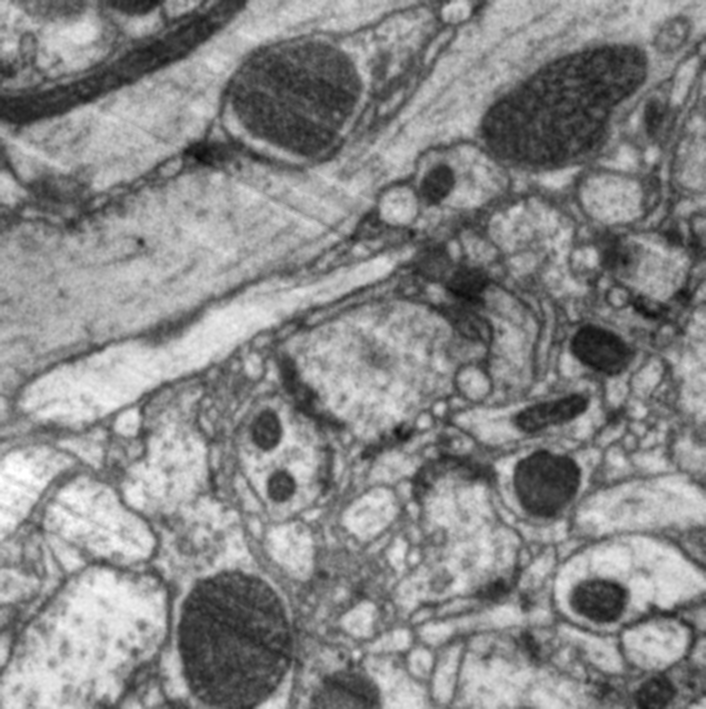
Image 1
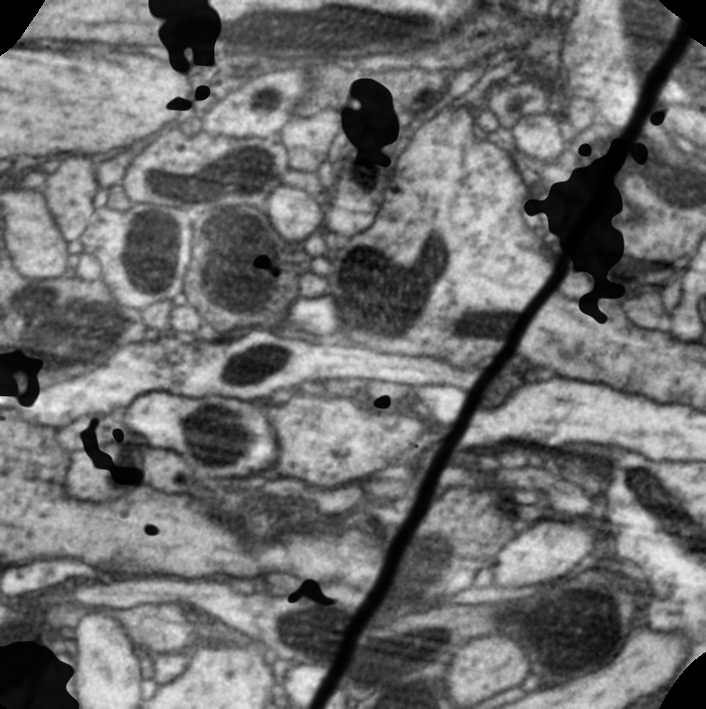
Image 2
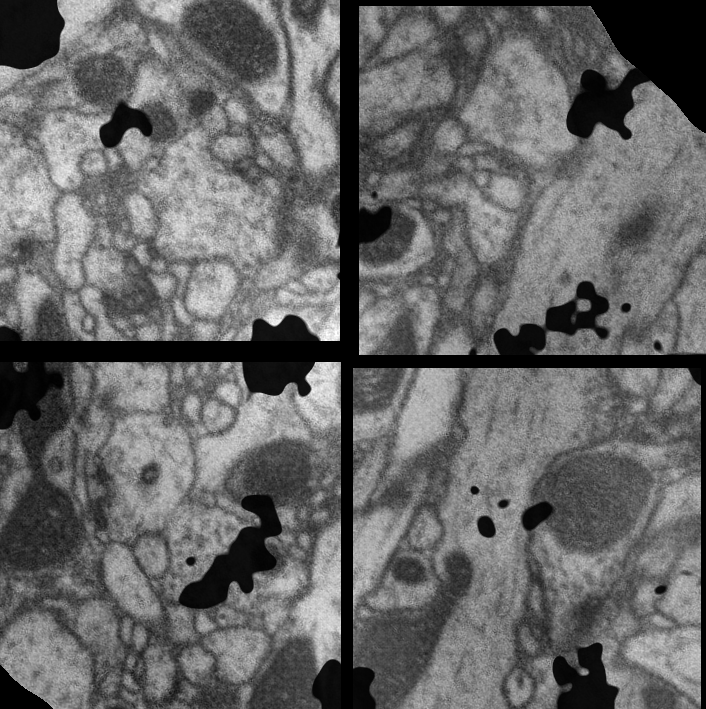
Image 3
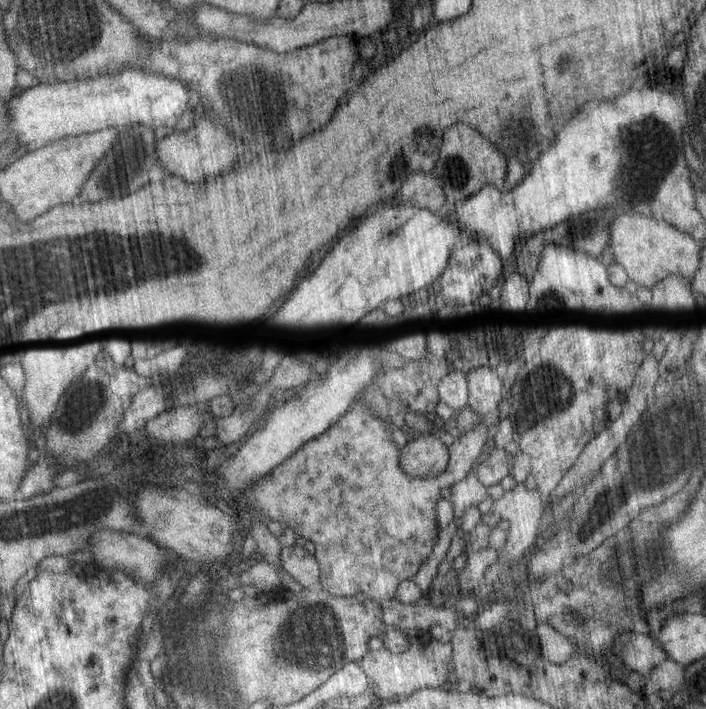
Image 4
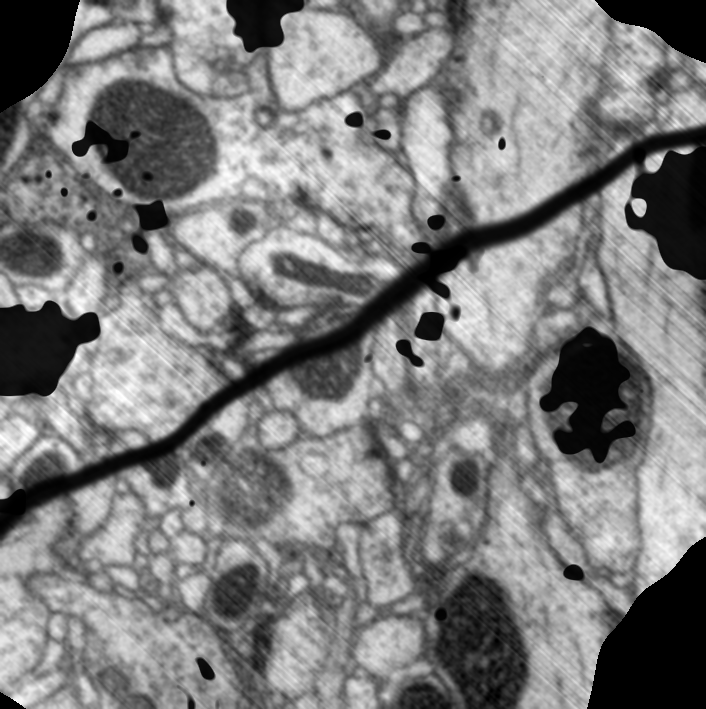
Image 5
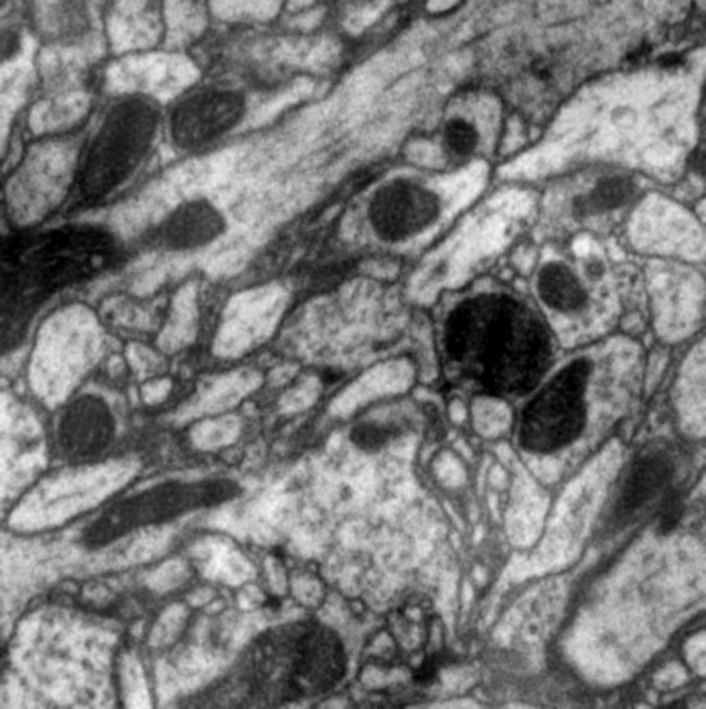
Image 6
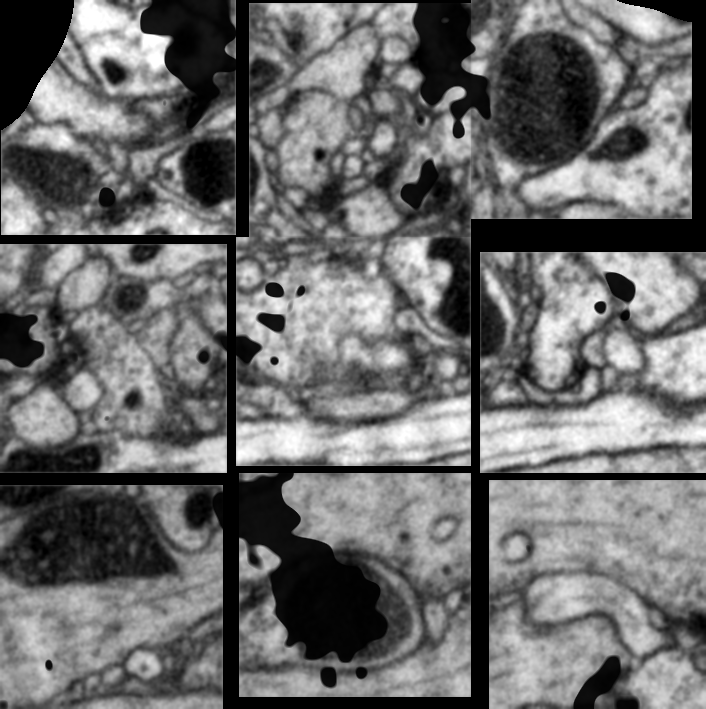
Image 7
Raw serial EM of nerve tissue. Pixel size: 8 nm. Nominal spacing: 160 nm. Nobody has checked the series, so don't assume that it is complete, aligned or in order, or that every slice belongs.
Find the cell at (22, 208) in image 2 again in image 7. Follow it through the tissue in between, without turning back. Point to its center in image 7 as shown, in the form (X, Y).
(44, 419)

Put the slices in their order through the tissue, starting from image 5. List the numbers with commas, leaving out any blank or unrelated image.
5, 1, 7, 3, 4, 6, 2

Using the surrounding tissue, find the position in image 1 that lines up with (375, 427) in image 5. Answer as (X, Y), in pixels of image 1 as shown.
(420, 289)

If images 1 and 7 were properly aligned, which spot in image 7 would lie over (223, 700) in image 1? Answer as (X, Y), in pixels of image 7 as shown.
(566, 46)

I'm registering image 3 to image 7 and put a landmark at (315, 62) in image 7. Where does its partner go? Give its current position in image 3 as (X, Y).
(56, 244)

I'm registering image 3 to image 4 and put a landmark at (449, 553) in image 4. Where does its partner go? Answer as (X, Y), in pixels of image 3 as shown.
(122, 254)

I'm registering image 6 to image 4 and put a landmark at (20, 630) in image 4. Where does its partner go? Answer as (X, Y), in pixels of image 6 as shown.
(21, 645)

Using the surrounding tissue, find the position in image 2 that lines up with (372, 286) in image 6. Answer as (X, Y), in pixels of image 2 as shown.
(307, 401)

